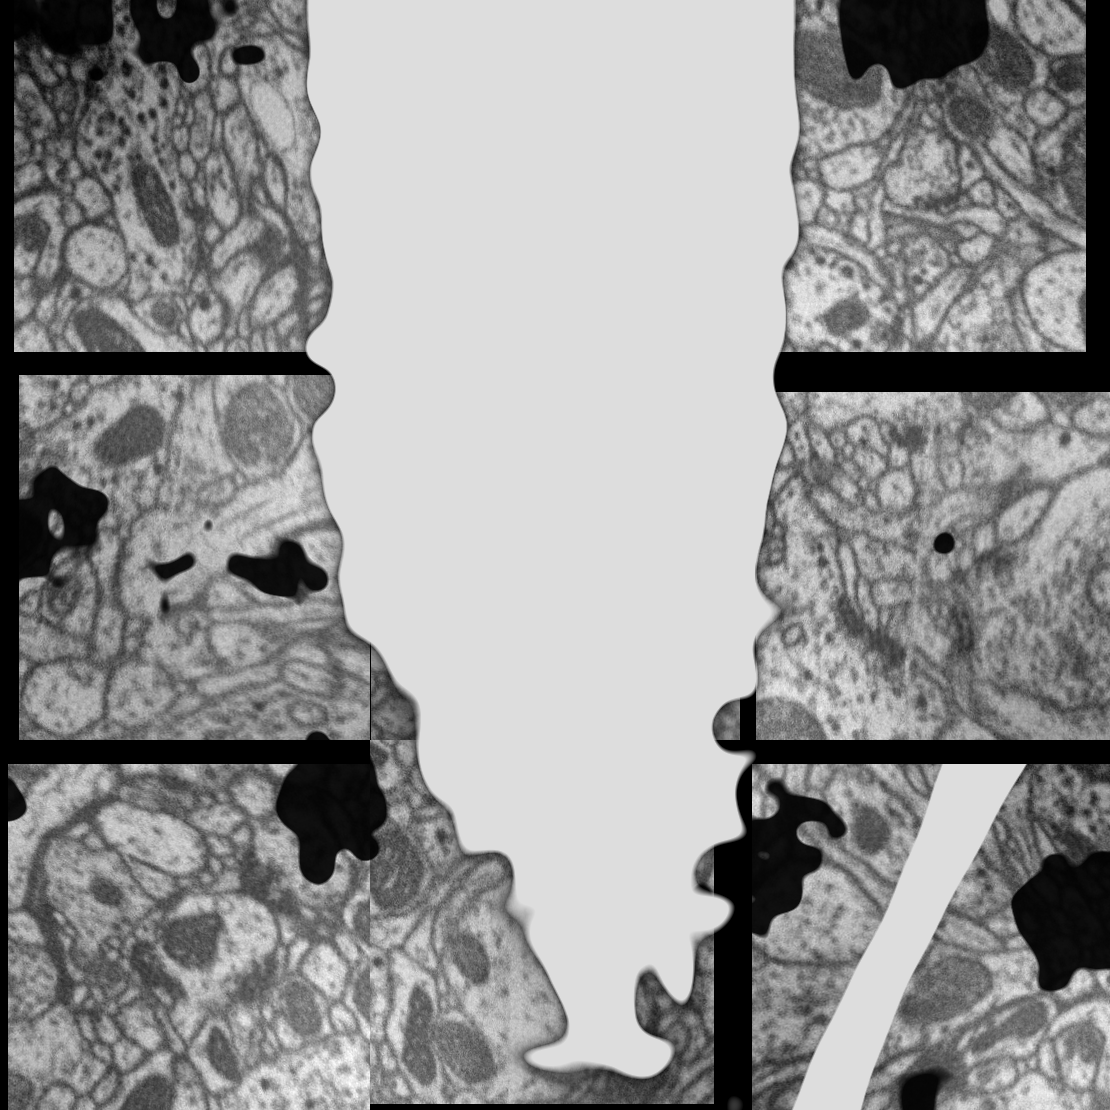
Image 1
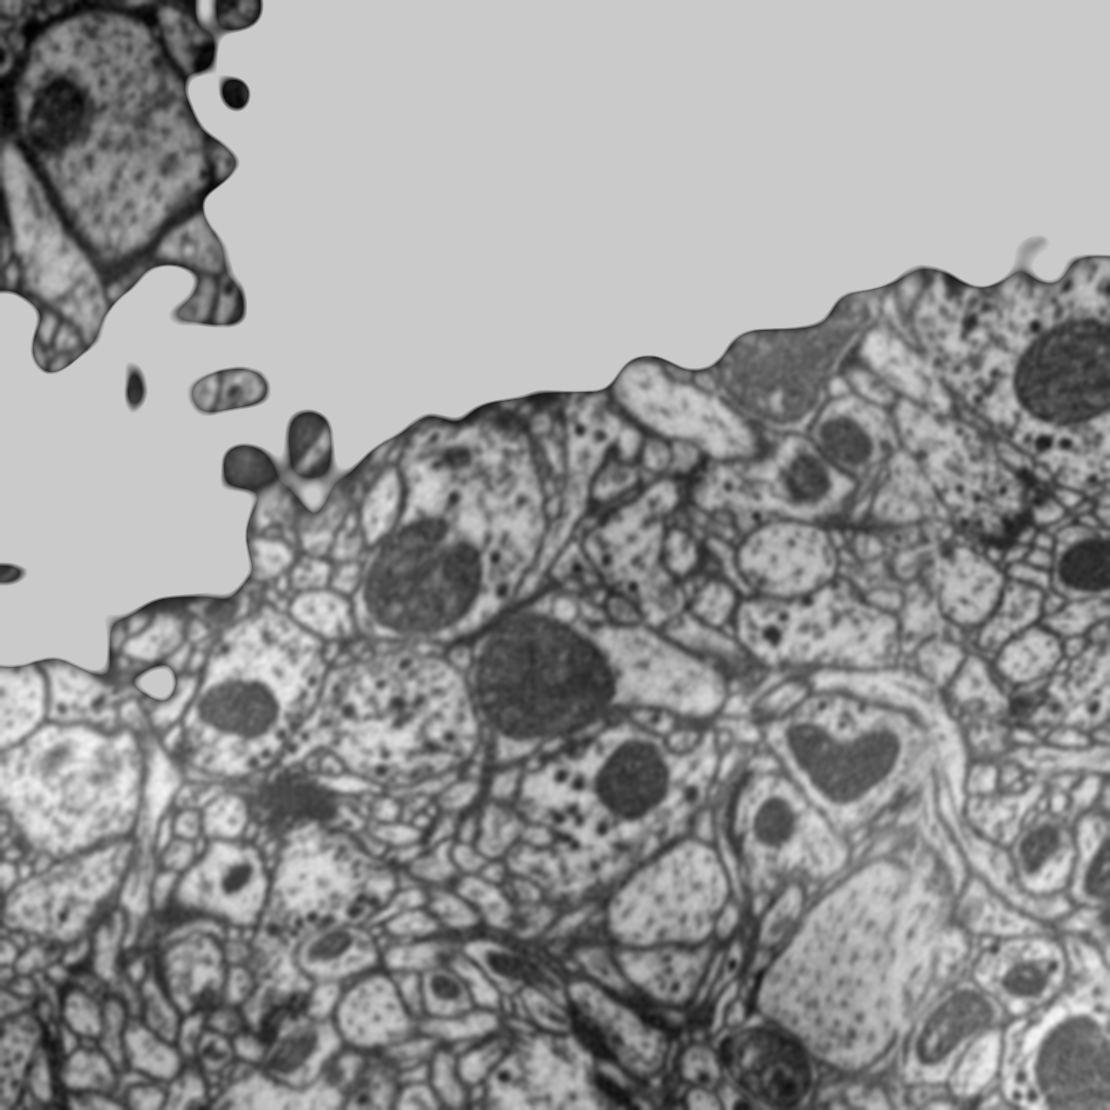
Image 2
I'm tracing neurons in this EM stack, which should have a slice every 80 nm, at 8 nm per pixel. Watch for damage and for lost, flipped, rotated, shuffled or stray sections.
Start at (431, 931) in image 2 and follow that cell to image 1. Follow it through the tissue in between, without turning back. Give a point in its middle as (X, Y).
(21, 182)

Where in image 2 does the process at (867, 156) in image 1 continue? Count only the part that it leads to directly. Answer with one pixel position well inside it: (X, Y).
(261, 560)

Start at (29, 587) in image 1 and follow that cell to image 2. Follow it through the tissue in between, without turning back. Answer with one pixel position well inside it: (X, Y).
(1020, 571)

